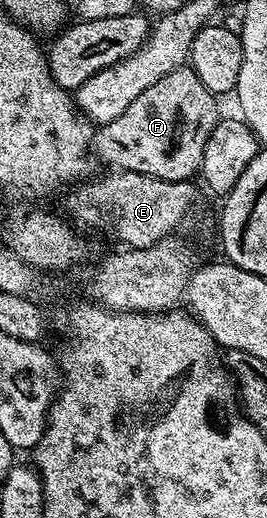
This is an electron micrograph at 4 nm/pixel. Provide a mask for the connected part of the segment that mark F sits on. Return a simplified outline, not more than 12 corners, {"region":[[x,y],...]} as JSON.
{"region":[[185,65],[94,135],[109,168],[191,180],[220,122]]}

